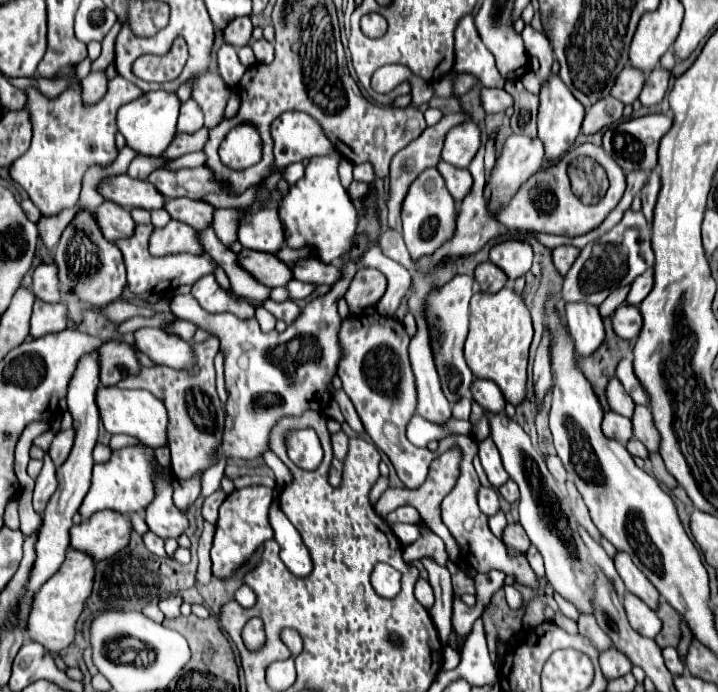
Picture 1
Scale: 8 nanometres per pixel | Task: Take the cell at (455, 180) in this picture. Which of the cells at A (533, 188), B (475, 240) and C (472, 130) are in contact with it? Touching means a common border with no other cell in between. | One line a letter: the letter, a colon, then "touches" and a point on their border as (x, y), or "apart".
A: apart
B: touches (471, 186)
C: touches (453, 165)

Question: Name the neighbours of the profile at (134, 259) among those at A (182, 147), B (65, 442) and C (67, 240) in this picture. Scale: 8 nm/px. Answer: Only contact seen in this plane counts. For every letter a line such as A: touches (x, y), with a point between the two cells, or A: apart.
A: apart
B: apart
C: touches (123, 261)

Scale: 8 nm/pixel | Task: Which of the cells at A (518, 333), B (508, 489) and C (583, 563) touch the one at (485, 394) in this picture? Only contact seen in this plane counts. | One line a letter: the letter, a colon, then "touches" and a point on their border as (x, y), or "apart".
A: touches (496, 384)
B: apart
C: touches (492, 411)

